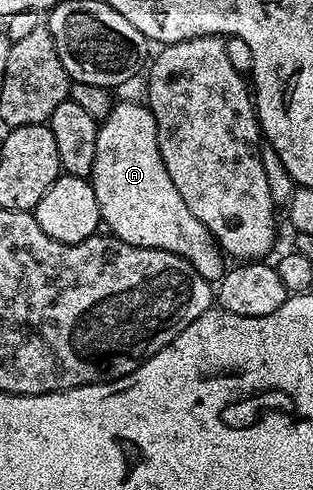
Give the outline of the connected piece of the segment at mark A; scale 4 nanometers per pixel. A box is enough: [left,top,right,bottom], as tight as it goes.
[91,103,227,282]

